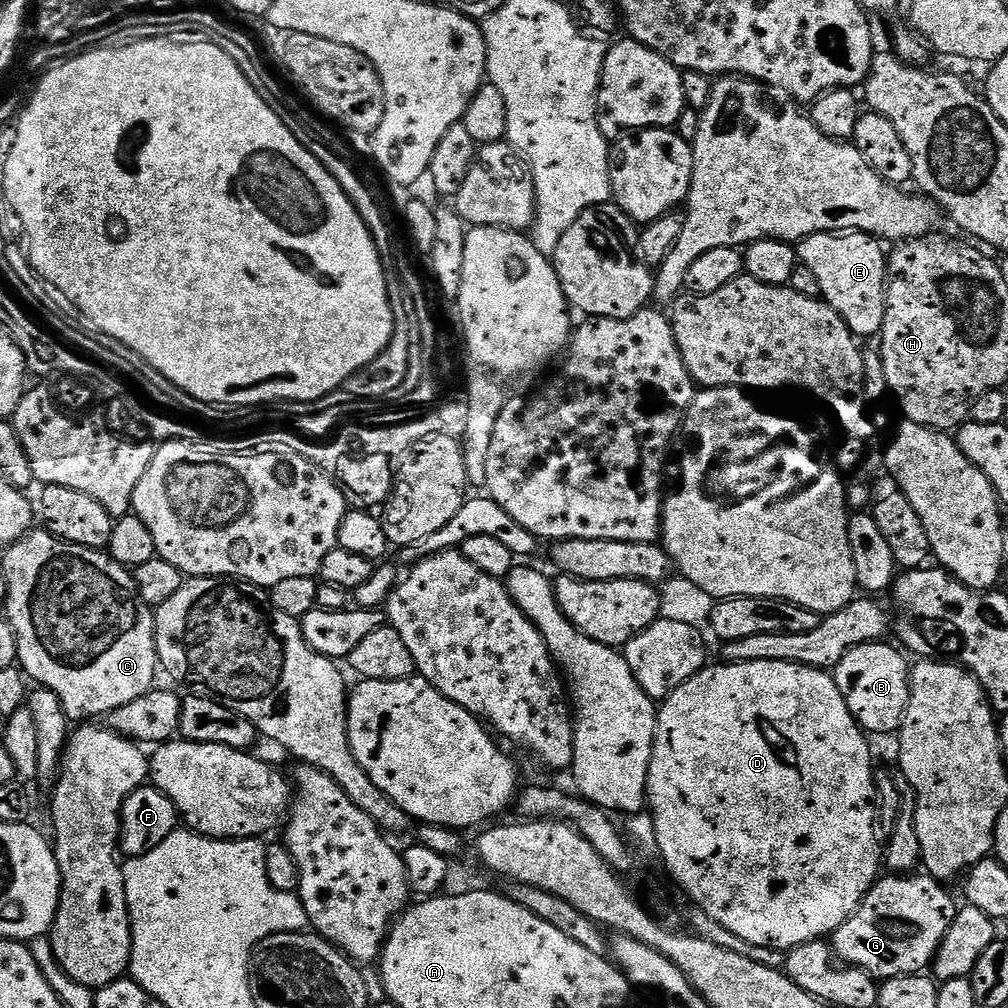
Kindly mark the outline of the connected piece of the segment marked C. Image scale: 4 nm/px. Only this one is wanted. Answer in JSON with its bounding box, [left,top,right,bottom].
[2,530,158,722]

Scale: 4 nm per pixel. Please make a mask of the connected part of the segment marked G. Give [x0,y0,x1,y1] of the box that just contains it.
[830,874,958,982]

